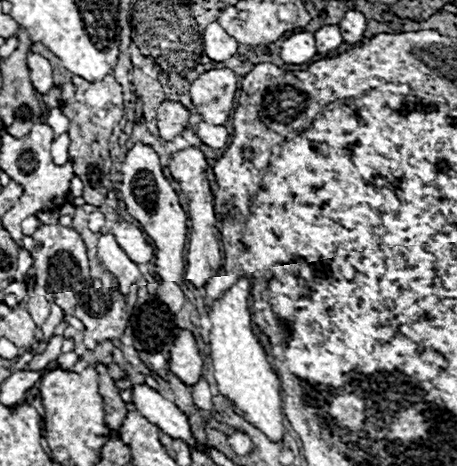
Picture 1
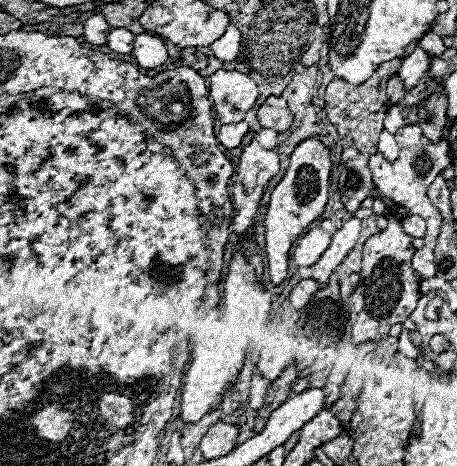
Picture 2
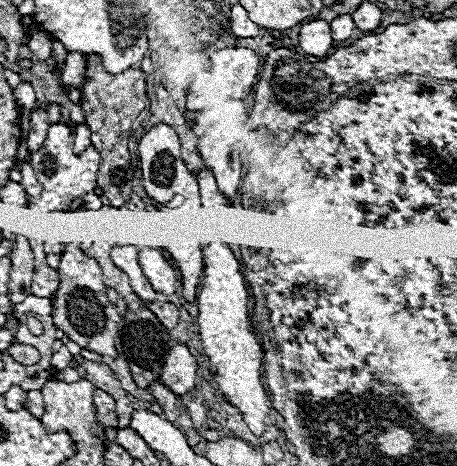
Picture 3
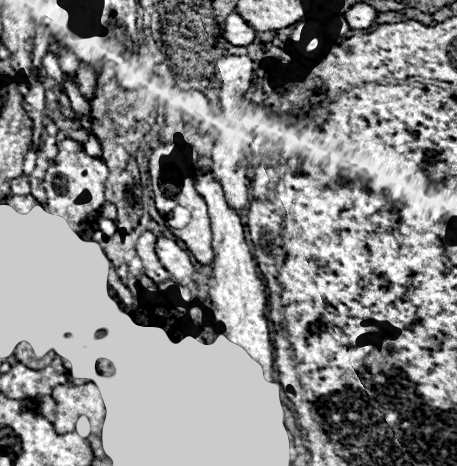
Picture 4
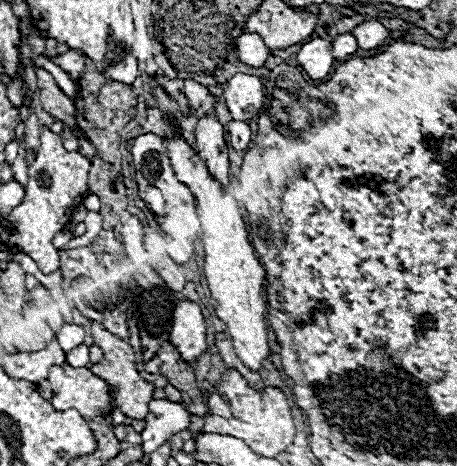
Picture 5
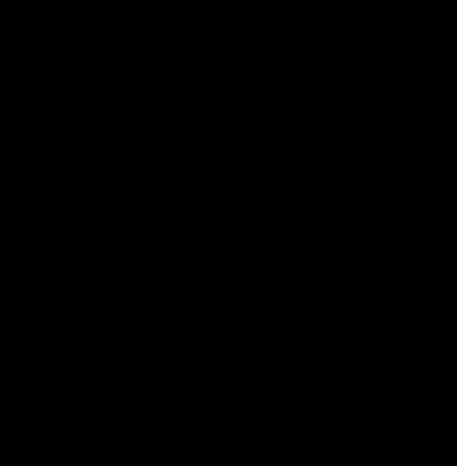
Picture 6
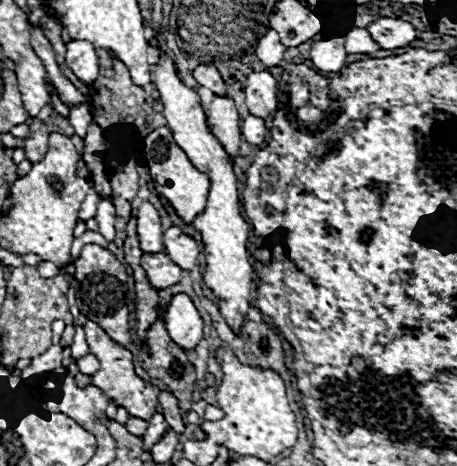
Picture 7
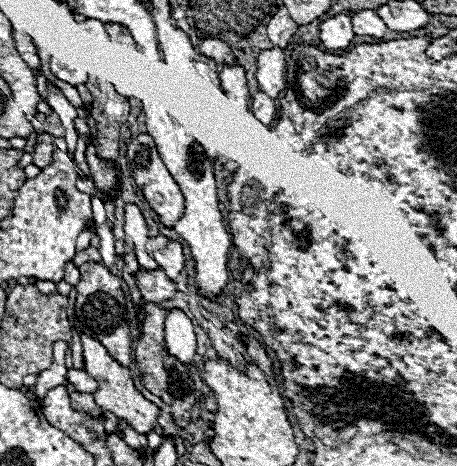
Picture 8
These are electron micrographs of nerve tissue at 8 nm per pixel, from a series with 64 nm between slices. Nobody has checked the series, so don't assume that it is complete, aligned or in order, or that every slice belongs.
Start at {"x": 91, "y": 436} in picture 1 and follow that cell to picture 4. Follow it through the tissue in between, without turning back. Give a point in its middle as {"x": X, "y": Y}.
{"x": 85, "y": 407}

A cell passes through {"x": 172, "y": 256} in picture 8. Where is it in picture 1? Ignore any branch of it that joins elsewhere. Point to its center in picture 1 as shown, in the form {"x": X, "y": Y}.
{"x": 129, "y": 236}

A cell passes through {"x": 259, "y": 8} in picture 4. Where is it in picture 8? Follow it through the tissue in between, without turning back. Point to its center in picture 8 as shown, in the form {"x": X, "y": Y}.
{"x": 304, "y": 4}

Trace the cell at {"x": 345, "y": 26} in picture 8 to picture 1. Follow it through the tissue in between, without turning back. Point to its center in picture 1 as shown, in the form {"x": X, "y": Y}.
{"x": 299, "y": 49}

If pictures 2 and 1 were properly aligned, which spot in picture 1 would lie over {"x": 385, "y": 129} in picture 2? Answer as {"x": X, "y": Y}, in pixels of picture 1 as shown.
{"x": 66, "y": 127}

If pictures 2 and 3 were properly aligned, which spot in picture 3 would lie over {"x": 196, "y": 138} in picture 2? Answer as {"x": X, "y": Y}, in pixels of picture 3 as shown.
{"x": 266, "y": 116}

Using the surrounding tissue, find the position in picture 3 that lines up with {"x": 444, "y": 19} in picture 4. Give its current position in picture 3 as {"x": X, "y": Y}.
{"x": 453, "y": 21}

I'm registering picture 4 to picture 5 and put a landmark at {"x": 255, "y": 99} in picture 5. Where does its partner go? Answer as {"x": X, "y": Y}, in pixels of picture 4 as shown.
{"x": 250, "y": 82}

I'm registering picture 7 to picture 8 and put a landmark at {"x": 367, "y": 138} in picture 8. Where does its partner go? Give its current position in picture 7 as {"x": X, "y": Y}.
{"x": 361, "y": 159}

